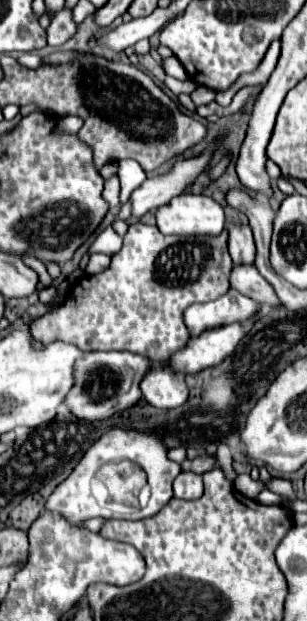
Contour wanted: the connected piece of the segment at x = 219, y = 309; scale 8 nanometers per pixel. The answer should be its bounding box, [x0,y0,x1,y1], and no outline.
[182,290,258,336]

